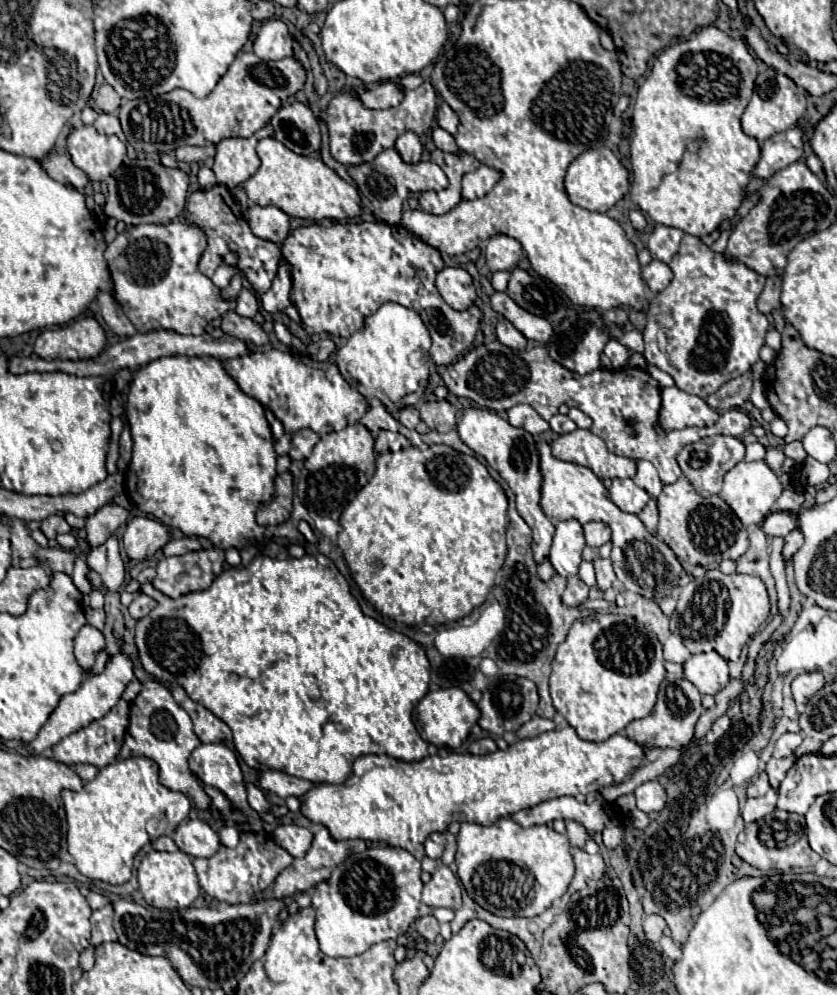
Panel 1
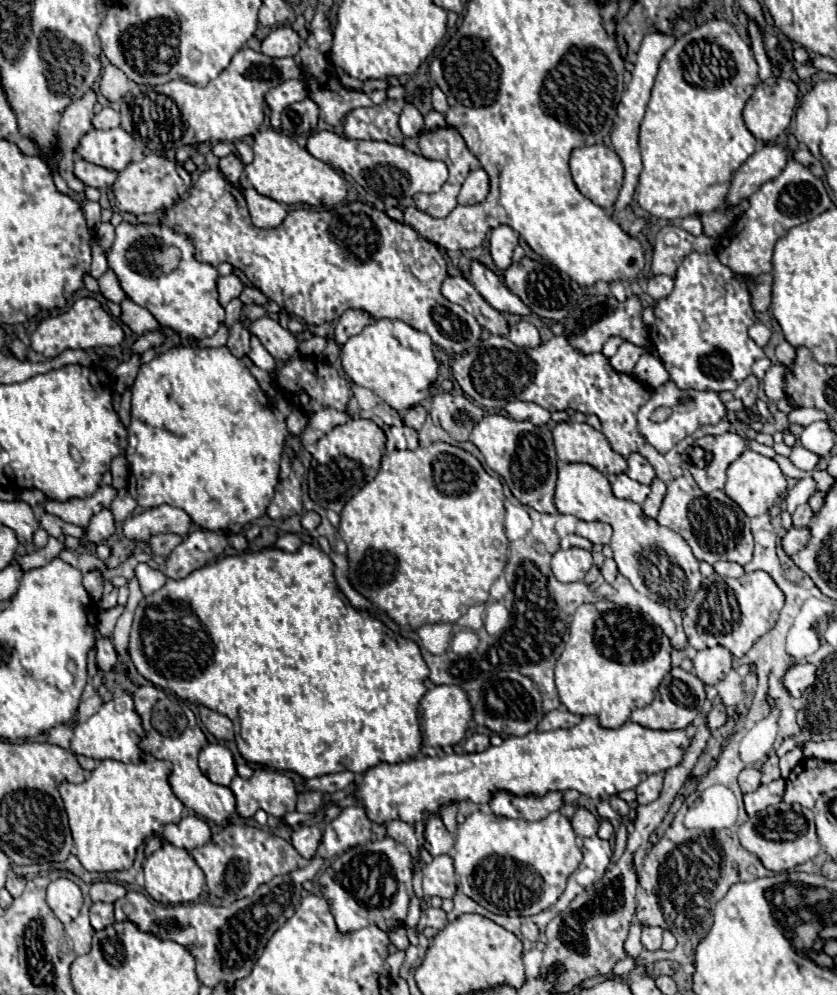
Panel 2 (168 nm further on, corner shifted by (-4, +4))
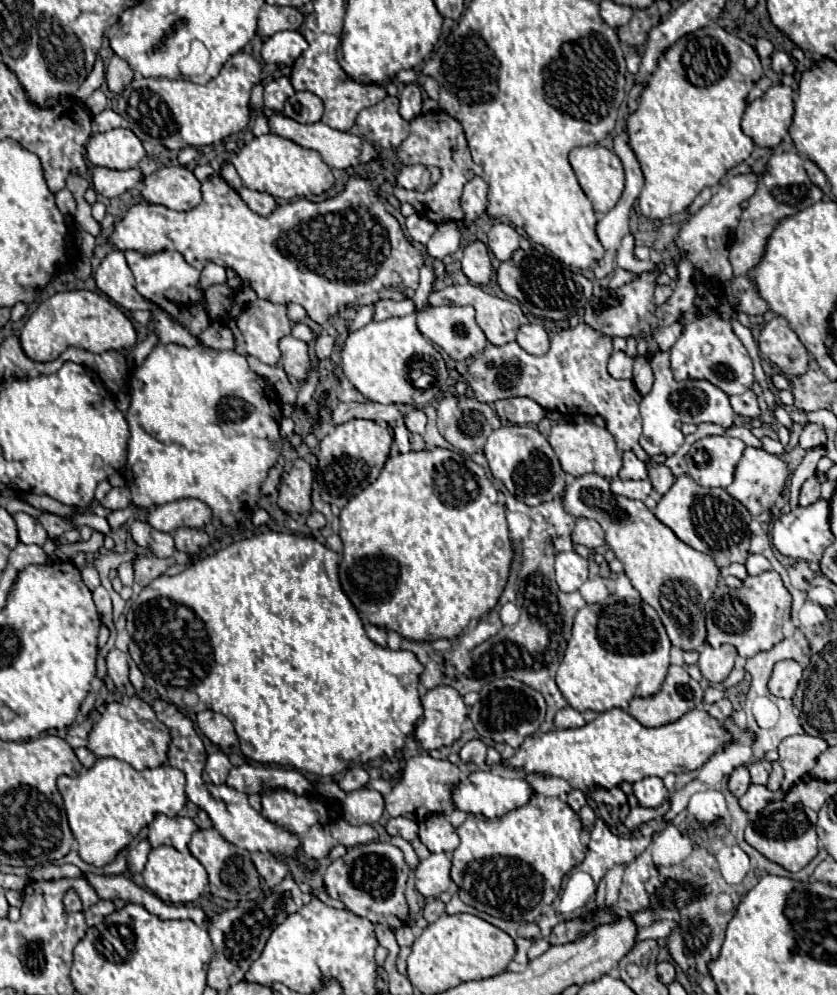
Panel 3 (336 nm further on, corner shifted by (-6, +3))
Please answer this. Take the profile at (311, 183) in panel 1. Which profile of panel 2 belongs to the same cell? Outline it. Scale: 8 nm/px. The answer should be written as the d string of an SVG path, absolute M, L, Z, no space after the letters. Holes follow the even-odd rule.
M264 130L254 136L254 160L244 166L240 184L242 188L254 188L262 196L274 198L280 204L298 206L308 204L314 208L332 208L346 198L346 182L344 178L324 164L322 160L314 158L306 148L302 148L296 140L282 132Z

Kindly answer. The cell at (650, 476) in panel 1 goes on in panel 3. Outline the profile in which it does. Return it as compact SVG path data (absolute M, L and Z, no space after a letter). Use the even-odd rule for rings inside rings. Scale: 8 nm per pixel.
M626 451L622 461L624 461L624 465L620 469L622 479L648 479L648 467L634 453Z

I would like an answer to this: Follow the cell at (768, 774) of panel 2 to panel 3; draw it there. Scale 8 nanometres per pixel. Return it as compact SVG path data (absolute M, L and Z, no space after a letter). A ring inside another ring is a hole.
M760 759L756 763L750 765L750 775L752 775L752 783L760 783L760 785L766 785L768 777L770 777L770 769L772 769L772 763L766 761L766 759Z

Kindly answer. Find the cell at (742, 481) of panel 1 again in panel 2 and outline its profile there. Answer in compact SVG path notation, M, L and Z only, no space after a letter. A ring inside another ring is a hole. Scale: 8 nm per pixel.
M746 448L738 460L734 460L728 468L728 482L724 492L752 518L752 516L760 516L766 514L776 502L778 498L786 492L786 476L782 474L780 466L772 460L766 458L762 454L752 452L750 448Z

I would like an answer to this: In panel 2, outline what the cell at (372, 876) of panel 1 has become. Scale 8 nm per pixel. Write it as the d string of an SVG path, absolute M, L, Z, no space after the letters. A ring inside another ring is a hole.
M392 838L366 842L346 850L336 860L332 858L318 882L342 932L354 932L368 924L376 924L380 930L390 932L404 926L408 902L414 894L412 858L408 848Z

